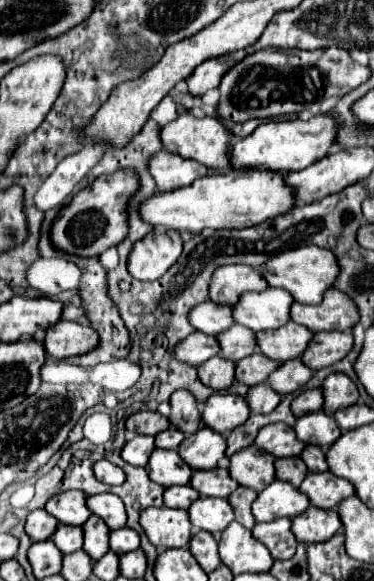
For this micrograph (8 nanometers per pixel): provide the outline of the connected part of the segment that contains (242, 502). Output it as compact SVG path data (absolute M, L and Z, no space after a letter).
M239 486L239 488L227 498L227 502L231 504L231 508L233 508L233 512L235 512L235 520L237 520L241 526L245 526L247 530L251 530L251 528L255 526L255 518L253 518L253 514L251 514L251 504L253 504L255 498L257 498L257 492L253 492L253 490L249 490L249 488L243 488L243 486Z

